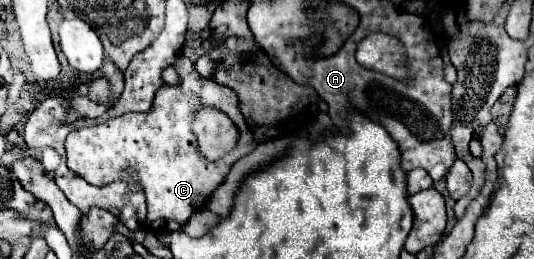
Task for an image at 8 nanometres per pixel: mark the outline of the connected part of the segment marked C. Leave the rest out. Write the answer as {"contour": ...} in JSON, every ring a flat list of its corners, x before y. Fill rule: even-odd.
{"contour":[[179,55,173,63,181,83,163,85,149,113,127,113,119,119,109,119,103,125,83,127,73,131,67,141,67,167,91,185,107,185,121,179,119,167,131,167,147,195,147,225,154,232,175,231,187,219,203,209,213,191,225,181,233,163,255,149,249,125,241,115,241,101,233,89,197,75,191,59],[197,103,219,107,239,129,239,141,233,151,219,161,205,161,197,151,197,141,189,131,189,115]]}

